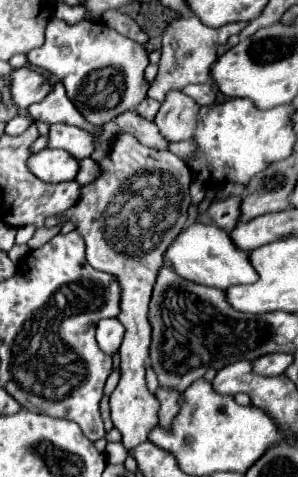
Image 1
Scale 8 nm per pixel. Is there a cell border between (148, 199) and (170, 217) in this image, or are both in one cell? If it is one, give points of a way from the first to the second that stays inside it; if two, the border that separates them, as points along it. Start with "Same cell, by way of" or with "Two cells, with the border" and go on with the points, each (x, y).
Same cell, by way of (159, 211)

